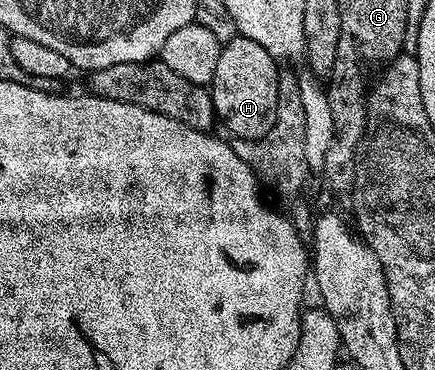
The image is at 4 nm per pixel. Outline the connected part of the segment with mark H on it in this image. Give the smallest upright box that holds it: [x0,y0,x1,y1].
[209,36,279,142]

